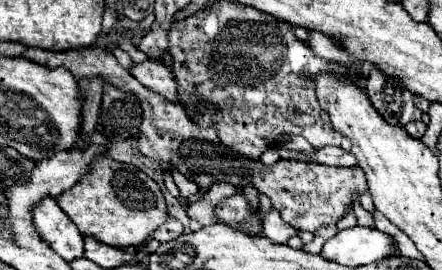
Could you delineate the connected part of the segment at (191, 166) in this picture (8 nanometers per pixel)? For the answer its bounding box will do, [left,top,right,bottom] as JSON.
[25,47,367,233]

